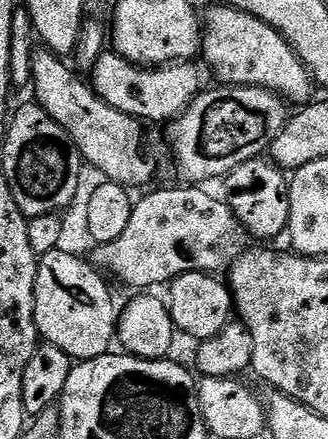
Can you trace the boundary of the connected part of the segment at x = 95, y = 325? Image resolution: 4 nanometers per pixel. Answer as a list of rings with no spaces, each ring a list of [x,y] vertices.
[[[57,251],[44,254],[38,261],[36,286],[34,287],[34,313],[38,335],[52,346],[60,346],[64,354],[68,354],[75,362],[95,360],[111,351],[110,343],[116,340],[116,308],[114,312],[114,296],[105,284],[103,273],[93,263],[80,256],[64,254]]]

